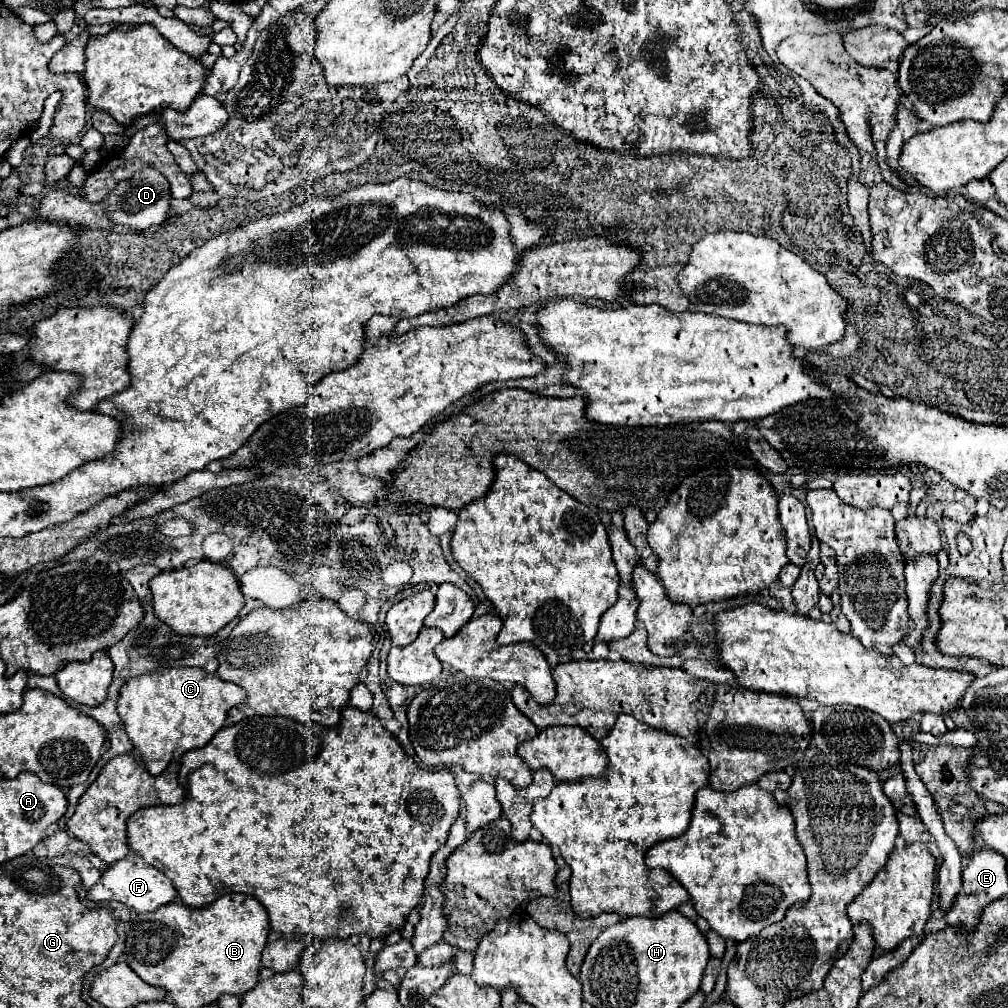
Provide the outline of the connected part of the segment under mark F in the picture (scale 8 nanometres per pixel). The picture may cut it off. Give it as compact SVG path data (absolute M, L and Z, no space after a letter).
M129 854L123 860L111 864L103 872L101 880L87 894L87 898L93 900L93 902L115 900L115 902L123 902L127 908L133 908L135 912L153 912L159 906L173 902L175 896L177 896L177 890L175 890L173 882L161 870L145 864L143 858L137 856L137 854Z

